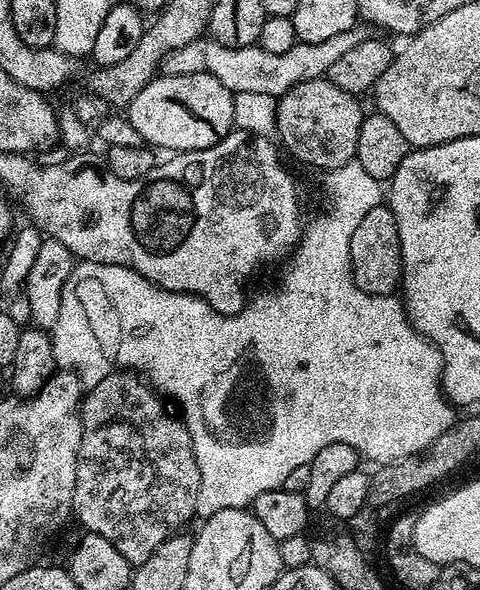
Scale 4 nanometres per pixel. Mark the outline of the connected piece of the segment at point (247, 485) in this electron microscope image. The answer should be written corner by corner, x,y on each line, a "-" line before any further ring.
351,163
340,167
339,169
331,169
325,174
326,177
326,210
315,219
314,222
307,224
304,229
304,235
298,241
298,247
294,250
289,258
288,264
285,266
286,274
282,277
282,285
278,285
275,289
270,289
267,293
262,293
259,297
251,296
248,303
239,313
233,313
231,317
223,313
217,313
214,308
202,300
200,297
194,296
193,293
177,293
176,291
168,291
160,288
159,285
152,284
148,279
144,279
136,271
132,271
128,267
120,267
119,265
105,265
104,263
92,263
91,261
79,260
73,266
71,274
68,275
67,281
63,283
62,298
60,299
59,315
56,318
56,323
52,328
52,340
54,343
54,364
61,367
63,370
70,371
81,361
111,361
111,366
117,367
119,370
130,370
141,375
148,382
151,389
157,391
163,398
175,401
176,404
182,405
182,413
180,412
181,420
186,426
188,435
192,439
192,451
196,455
196,463
202,472
202,482
200,483
200,491
198,492
198,502
196,503
196,514
199,518
205,519
216,515
216,511
224,511
225,509
244,509
253,506
255,499
260,495
264,495
264,491
272,491
273,489
282,488
284,479
296,467
301,465
309,465
310,460
316,455
316,451
320,451
323,447
328,447
328,443
348,443
350,447
356,450
363,458
366,457
370,461
378,461
377,463
389,463
391,461
401,461
403,457
410,457
414,453
421,453
422,450
428,448
433,441
444,431
448,431
451,425
456,420
455,406
448,400
442,387
442,356
437,347
426,337
421,337
415,331
410,320
406,318
405,304
397,296
386,296
384,294
366,294
356,285
353,279
353,267
350,266
349,257
349,239
352,238
352,231
356,230
356,225
360,223
364,215
377,205
383,204
384,189
376,179
372,179
372,175
368,175
368,171
364,171
364,167
360,167
357,163

